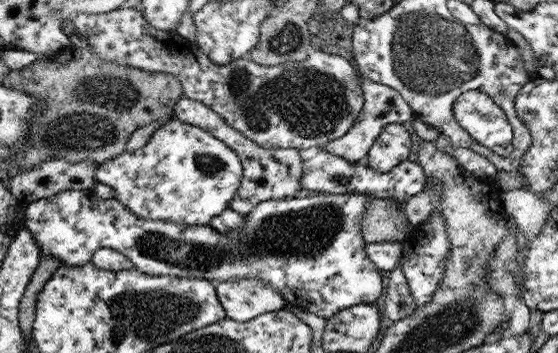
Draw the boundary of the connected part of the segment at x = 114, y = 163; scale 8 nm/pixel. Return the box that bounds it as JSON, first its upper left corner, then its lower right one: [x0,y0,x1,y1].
[95,118,242,226]

